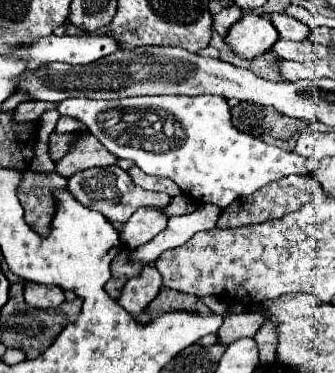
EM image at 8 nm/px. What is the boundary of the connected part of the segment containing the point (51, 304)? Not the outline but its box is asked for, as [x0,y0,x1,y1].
[25,284,65,308]

